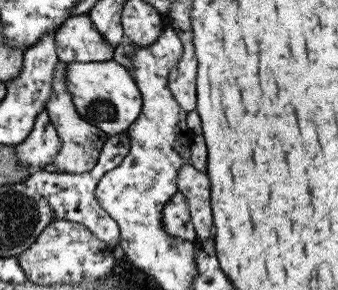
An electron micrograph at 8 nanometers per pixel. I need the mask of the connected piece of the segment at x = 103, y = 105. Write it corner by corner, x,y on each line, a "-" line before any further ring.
113,58
106,62
66,63
65,81
78,114
109,137
124,133
139,117
143,105
139,88
129,70

